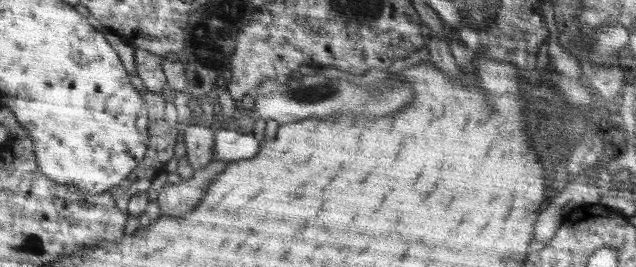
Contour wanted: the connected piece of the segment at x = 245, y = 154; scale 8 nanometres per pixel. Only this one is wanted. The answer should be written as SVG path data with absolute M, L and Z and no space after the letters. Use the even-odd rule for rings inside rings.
M221 119L220 123L222 124L221 128L214 132L214 160L212 160L212 162L216 162L216 160L230 160L230 162L235 162L244 159L249 159L252 158L260 150L262 141L258 141L258 139L254 137L253 133L240 133L240 131L235 126L229 126L225 128Z

